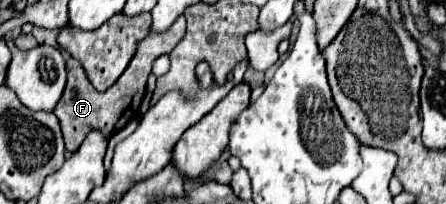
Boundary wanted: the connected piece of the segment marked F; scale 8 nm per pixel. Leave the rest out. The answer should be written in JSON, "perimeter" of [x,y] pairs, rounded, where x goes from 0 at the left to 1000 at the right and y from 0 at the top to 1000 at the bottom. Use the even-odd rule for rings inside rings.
{"perimeter":[[[404,78],[372,157],[341,157],[332,186],[323,186],[309,216],[305,275],[296,284],[291,324],[278,343],[278,363],[260,392],[256,422],[247,422],[233,461],[215,451],[211,422],[193,392],[193,363],[184,343],[184,314],[166,284],[157,284],[148,304],[148,343],[152,343],[152,402],[148,402],[148,441],[143,471],[135,480],[121,559],[135,588],[135,627],[139,627],[139,667],[148,696],[148,735],[152,745],[170,745],[175,716],[184,706],[184,686],[193,676],[193,657],[211,627],[224,627],[238,667],[251,667],[256,647],[265,647],[269,627],[278,627],[291,578],[309,569],[309,529],[327,441],[327,392],[336,373],[341,343],[341,304],[363,275],[363,265],[381,265],[390,245],[390,225],[413,186],[417,167],[417,98],[413,78]]]}

